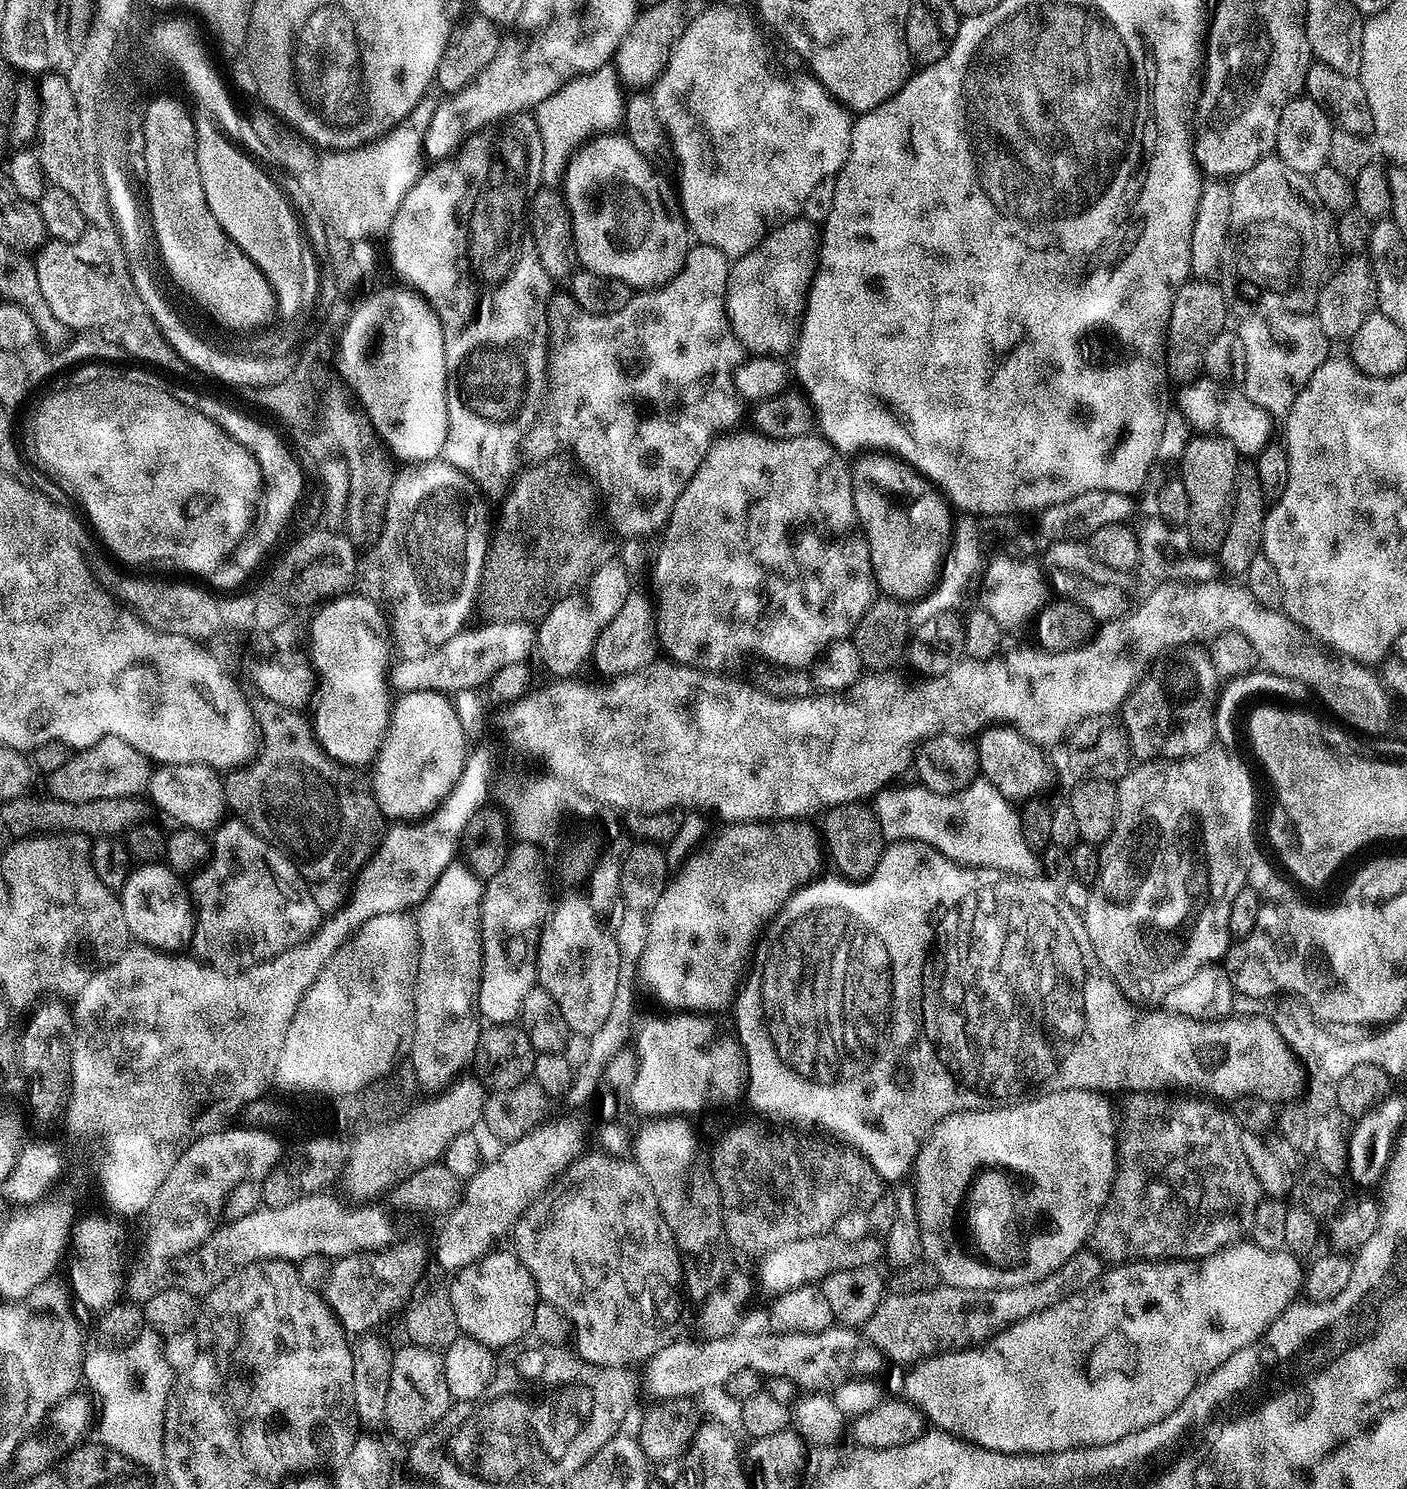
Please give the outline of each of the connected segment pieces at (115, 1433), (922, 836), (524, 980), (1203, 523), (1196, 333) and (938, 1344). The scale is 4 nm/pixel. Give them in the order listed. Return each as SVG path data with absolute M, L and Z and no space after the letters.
M145 1327L138 1339L125 1348L105 1347L96 1357L89 1359L87 1371L96 1372L96 1390L100 1394L98 1424L99 1443L105 1449L116 1449L141 1469L163 1469L164 1466L164 1411L168 1399L173 1399L174 1373L166 1362L164 1337L153 1328Z
M978 778L965 792L959 792L956 796L934 794L923 786L896 787L900 786L885 787L883 792L876 793L874 797L876 821L880 824L885 841L923 844L927 848L933 848L935 852L942 853L947 860L969 868L989 868L995 872L1006 872L1010 876L1025 876L1031 880L1041 875L1042 860L1037 849L1026 842L1021 813L1019 811L1016 813L1012 809L1015 808L1013 801L1006 799L989 780Z
M519 843L513 854L507 857L504 867L487 881L484 901L480 907L480 948L484 952L484 965L480 971L480 989L475 1007L489 1025L515 1025L526 998L538 984L536 954L540 950L540 936L544 925L552 915L554 899L548 889L548 860L535 844Z
M1196 434L1184 448L1184 457L1180 460L1178 479L1186 486L1190 494L1190 518L1187 531L1192 531L1192 540L1204 554L1215 553L1230 530L1232 511L1236 501L1236 471L1242 463L1235 446L1229 440L1215 434Z
M1189 278L1176 292L1170 310L1170 322L1166 337L1166 359L1168 374L1173 381L1191 382L1204 372L1206 350L1210 342L1225 331L1228 320L1228 304L1224 289L1212 278Z
M1081 1250L1070 1257L1058 1270L1038 1278L1038 1282L1026 1282L1013 1288L998 1290L970 1290L941 1286L918 1294L885 1295L878 1310L870 1314L864 1324L863 1335L889 1361L912 1366L929 1356L941 1356L947 1352L960 1352L963 1348L975 1348L987 1344L993 1336L1005 1332L1012 1324L1022 1322L1066 1298L1074 1298L1104 1275L1105 1261L1091 1250Z

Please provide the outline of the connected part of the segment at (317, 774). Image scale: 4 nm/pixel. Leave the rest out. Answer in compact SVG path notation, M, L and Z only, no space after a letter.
M263 698L257 699L257 701L252 704L252 712L256 716L256 726L261 742L258 749L258 755L249 766L245 766L239 770L229 771L227 775L223 777L224 803L231 809L231 811L233 808L233 810L236 811L233 813L235 813L237 817L244 819L246 823L249 824L249 826L251 826L264 841L266 841L266 843L275 844L277 848L286 853L289 860L295 863L297 870L300 872L300 877L304 880L304 883L308 885L308 889L314 898L314 902L318 902L318 910L321 914L336 913L344 907L350 896L350 880L348 884L348 880L344 876L353 875L352 877L355 877L357 874L363 872L365 865L369 863L370 857L378 844L378 832L376 836L376 828L372 825L373 809L370 807L369 797L367 800L367 798L352 785L351 778L344 773L347 771L324 753L324 749L321 748L320 743L316 740L316 733L310 725L310 720L307 715L305 717L300 716L304 714L291 708L287 708L286 706L276 705Z

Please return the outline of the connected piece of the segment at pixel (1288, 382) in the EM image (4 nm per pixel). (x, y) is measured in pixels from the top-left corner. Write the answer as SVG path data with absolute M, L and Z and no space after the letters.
M1281 312L1264 316L1252 316L1238 325L1242 346L1246 346L1246 374L1242 381L1242 390L1246 398L1250 398L1250 402L1254 402L1263 412L1280 418L1292 408L1292 403L1298 398L1300 391L1310 382L1314 370L1318 370L1318 366L1322 366L1324 361L1329 359L1330 341L1315 315Z

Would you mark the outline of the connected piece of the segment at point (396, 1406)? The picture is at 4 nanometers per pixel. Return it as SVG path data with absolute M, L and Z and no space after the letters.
M411 1342L405 1343L405 1345L405 1348L395 1349L392 1352L390 1394L386 1394L386 1428L389 1428L398 1439L412 1442L423 1432L428 1432L436 1427L444 1416L449 1415L451 1408L448 1407L453 1407L454 1401L450 1394L450 1386L446 1386L443 1355L420 1348Z

